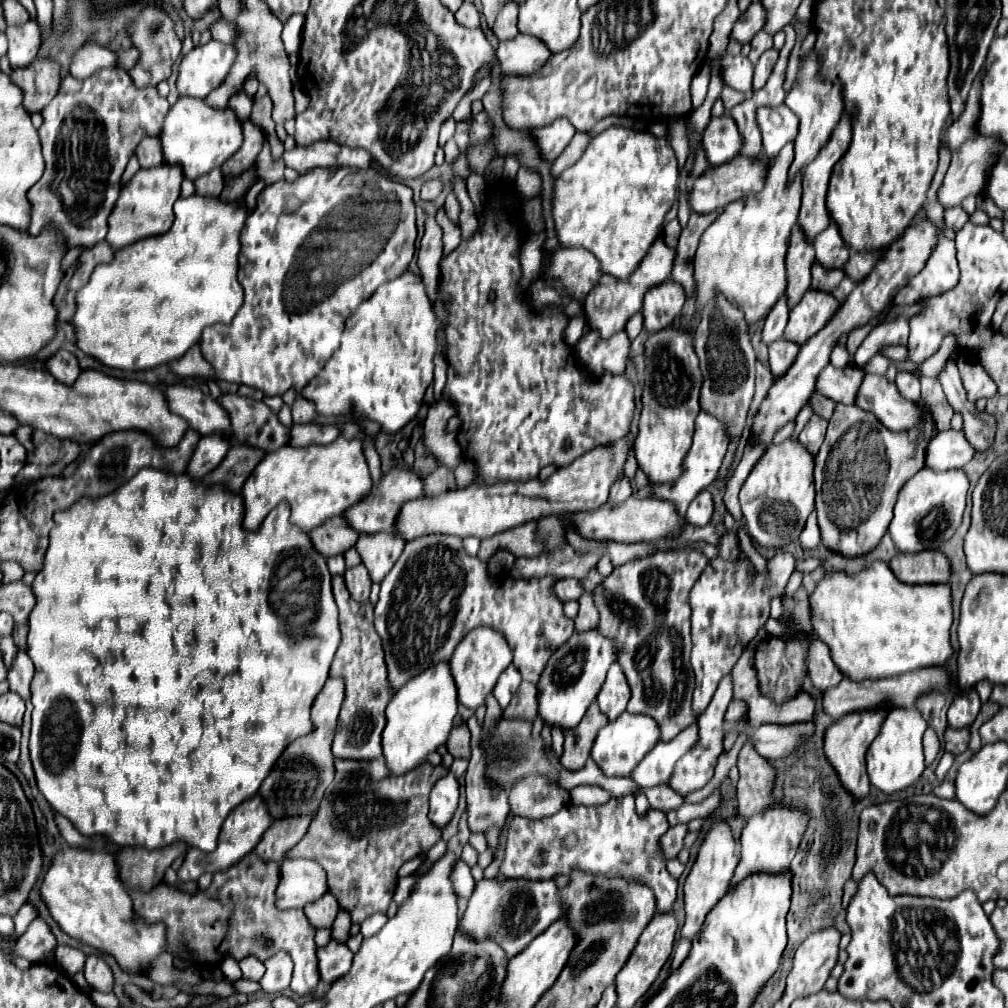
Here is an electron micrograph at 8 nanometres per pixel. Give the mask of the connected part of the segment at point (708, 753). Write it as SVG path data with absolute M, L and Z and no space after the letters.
M728 674L728 676L724 676L720 680L718 690L712 696L712 702L708 704L708 708L704 710L704 714L698 718L698 728L700 728L700 740L698 740L698 744L694 748L690 748L682 760L678 760L678 764L674 768L674 774L670 778L670 786L680 796L686 796L686 794L690 794L694 790L700 790L700 788L704 788L712 780L718 756L722 754L722 742L724 742L722 720L724 720L724 714L726 714L726 708L728 708L730 700L732 700L732 676Z

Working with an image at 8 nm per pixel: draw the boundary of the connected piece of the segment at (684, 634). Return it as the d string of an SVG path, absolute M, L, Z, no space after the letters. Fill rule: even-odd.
M698 550L662 552L614 568L592 592L600 612L598 632L622 648L618 664L632 690L628 712L652 716L658 722L660 740L672 740L680 730L696 724L692 712L694 672L690 664L688 592L706 564L706 556ZM674 688L676 696L672 696Z

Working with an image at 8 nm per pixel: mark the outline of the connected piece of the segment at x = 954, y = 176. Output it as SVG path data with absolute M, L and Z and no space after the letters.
M978 136L978 140L966 140L958 152L952 152L950 168L946 172L942 188L938 190L938 200L944 208L958 206L966 196L982 194L982 188L986 188L986 172L990 172L990 164L994 162L994 156L998 156L998 148L1002 148L998 140L1000 136Z

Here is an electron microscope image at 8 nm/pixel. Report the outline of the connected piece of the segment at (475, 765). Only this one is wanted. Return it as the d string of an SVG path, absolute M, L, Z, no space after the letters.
M474 716L468 720L468 726L470 726L470 732L472 732L472 758L470 758L470 766L468 766L468 772L466 772L466 814L468 814L468 828L470 828L472 834L484 834L486 836L488 848L492 850L492 856L494 856L496 850L498 850L498 844L500 844L502 826L504 826L506 816L508 816L508 792L500 792L498 798L492 798L490 788L488 788L488 784L484 780L486 762L484 762L484 750L480 746L482 728L478 726L478 722L476 722Z

